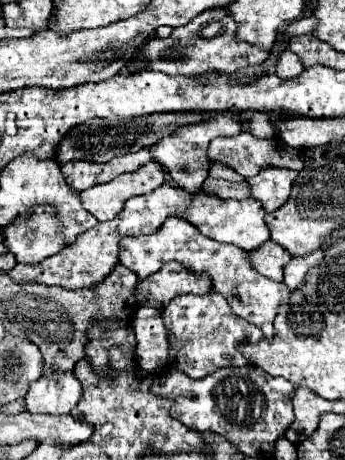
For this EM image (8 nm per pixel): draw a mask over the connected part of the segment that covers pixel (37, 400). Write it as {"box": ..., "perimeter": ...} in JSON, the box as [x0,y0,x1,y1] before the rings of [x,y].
{"box":[26,371,82,413],"perimeter":[[[72,371],[42,375],[26,393],[26,409],[30,413],[70,413],[82,397],[82,385]]]}

